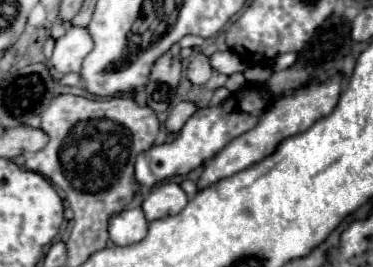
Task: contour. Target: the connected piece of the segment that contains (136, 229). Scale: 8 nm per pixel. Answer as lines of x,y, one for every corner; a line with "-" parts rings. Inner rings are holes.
137,207
137,209
121,211
119,215
111,217
109,235
115,245
131,245
131,243
139,243
141,239
145,239
147,227
149,223
143,211

